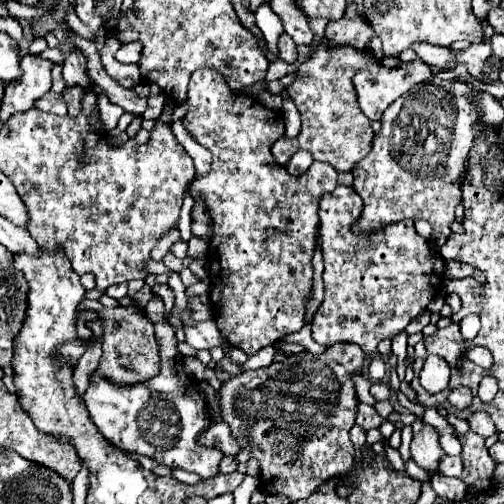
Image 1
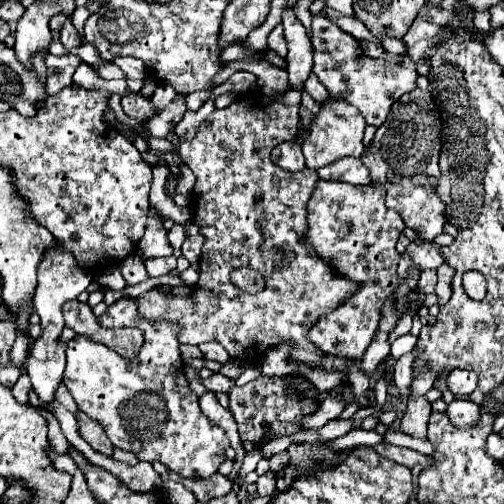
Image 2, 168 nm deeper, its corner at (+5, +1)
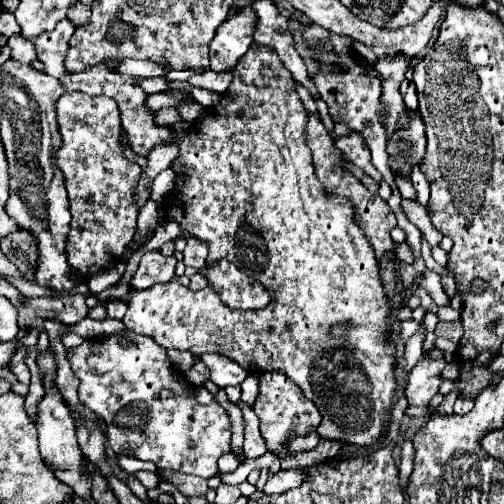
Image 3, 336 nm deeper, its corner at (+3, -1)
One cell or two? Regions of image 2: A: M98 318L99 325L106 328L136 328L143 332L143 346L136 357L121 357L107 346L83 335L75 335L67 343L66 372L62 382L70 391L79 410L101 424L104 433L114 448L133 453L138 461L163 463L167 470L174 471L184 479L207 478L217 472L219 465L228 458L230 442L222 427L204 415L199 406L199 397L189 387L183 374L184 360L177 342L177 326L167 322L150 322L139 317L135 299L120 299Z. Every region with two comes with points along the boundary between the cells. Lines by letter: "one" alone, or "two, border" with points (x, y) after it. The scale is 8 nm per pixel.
A: one

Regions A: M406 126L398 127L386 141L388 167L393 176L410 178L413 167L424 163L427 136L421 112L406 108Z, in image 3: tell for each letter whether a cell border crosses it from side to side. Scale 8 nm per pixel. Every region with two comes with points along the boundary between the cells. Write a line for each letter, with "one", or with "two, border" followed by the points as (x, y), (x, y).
A: one

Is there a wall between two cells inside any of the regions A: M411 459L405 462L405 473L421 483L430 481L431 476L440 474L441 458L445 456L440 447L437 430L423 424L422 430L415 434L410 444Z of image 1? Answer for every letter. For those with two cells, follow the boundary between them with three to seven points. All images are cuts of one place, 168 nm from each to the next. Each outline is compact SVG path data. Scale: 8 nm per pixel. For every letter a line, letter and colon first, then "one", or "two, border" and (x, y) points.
A: two, border (411, 459), (421, 467), (430, 476)

